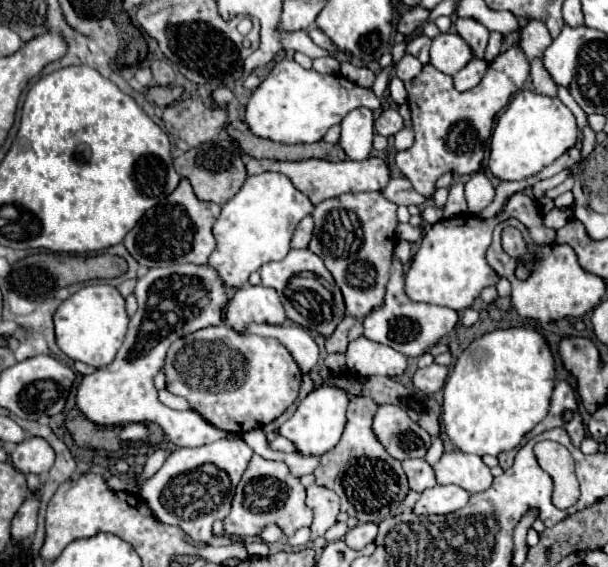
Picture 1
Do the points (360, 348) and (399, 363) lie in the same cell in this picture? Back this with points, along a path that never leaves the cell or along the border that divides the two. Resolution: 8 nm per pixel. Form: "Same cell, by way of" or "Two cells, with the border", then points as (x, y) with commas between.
Same cell, by way of (374, 361)

